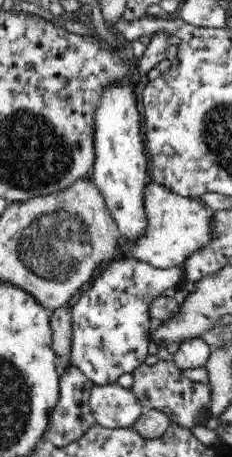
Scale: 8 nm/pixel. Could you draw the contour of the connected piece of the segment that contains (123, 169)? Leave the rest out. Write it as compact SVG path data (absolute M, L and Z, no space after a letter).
M118 84L105 89L95 113L94 150L96 159L92 182L100 190L118 231L126 243L137 242L148 227L144 189L150 183L149 157L145 150L143 116L138 88Z

